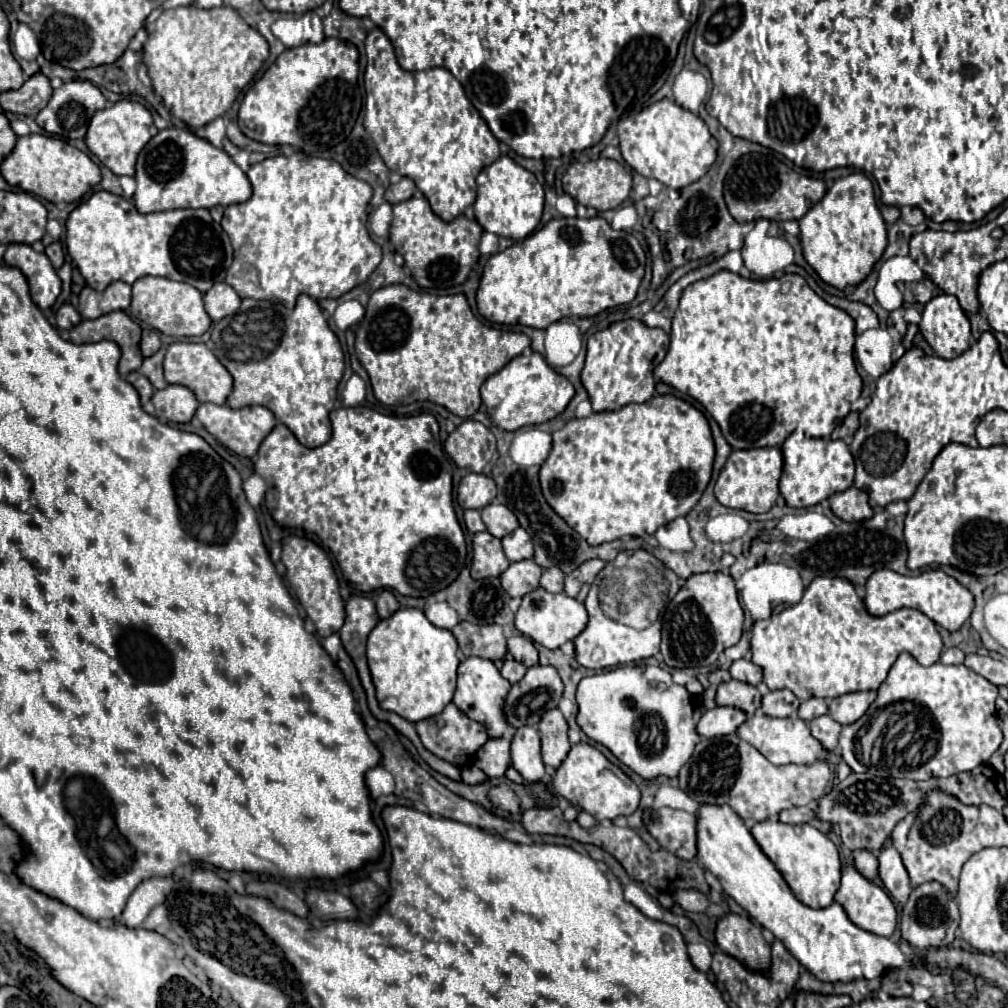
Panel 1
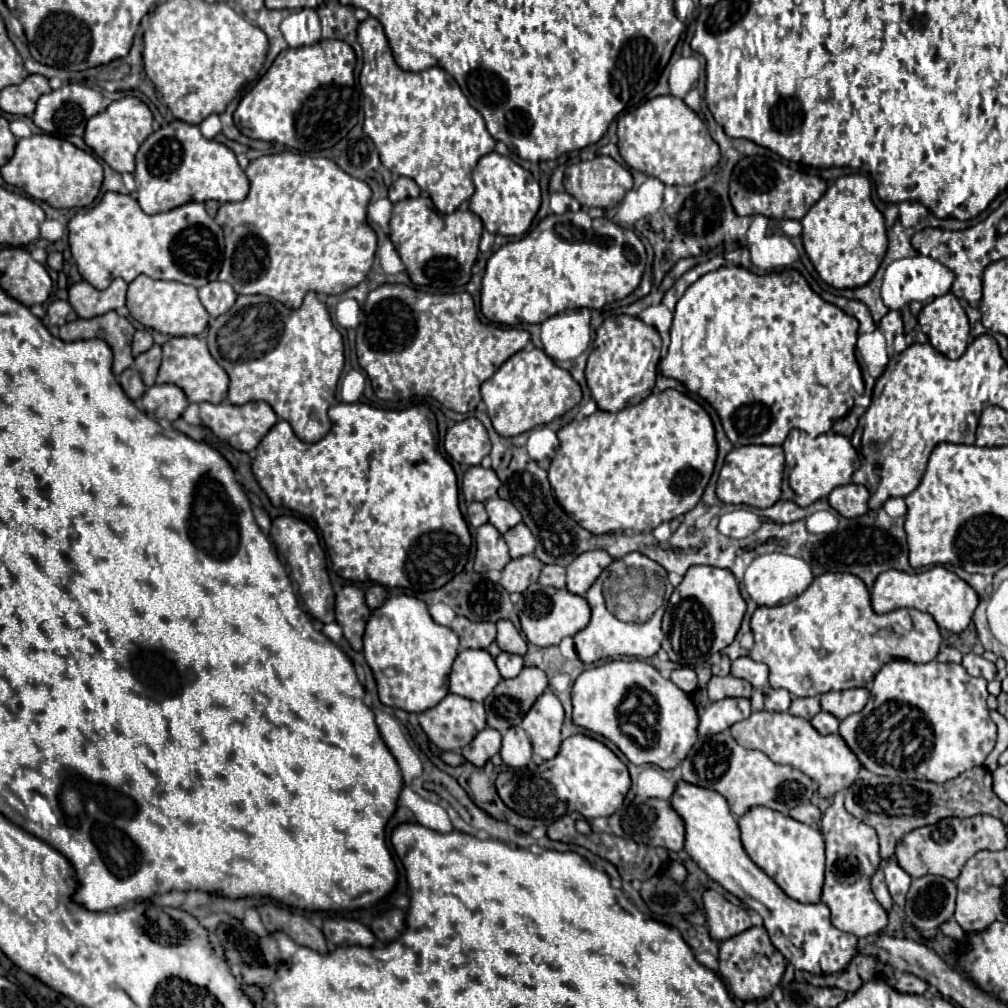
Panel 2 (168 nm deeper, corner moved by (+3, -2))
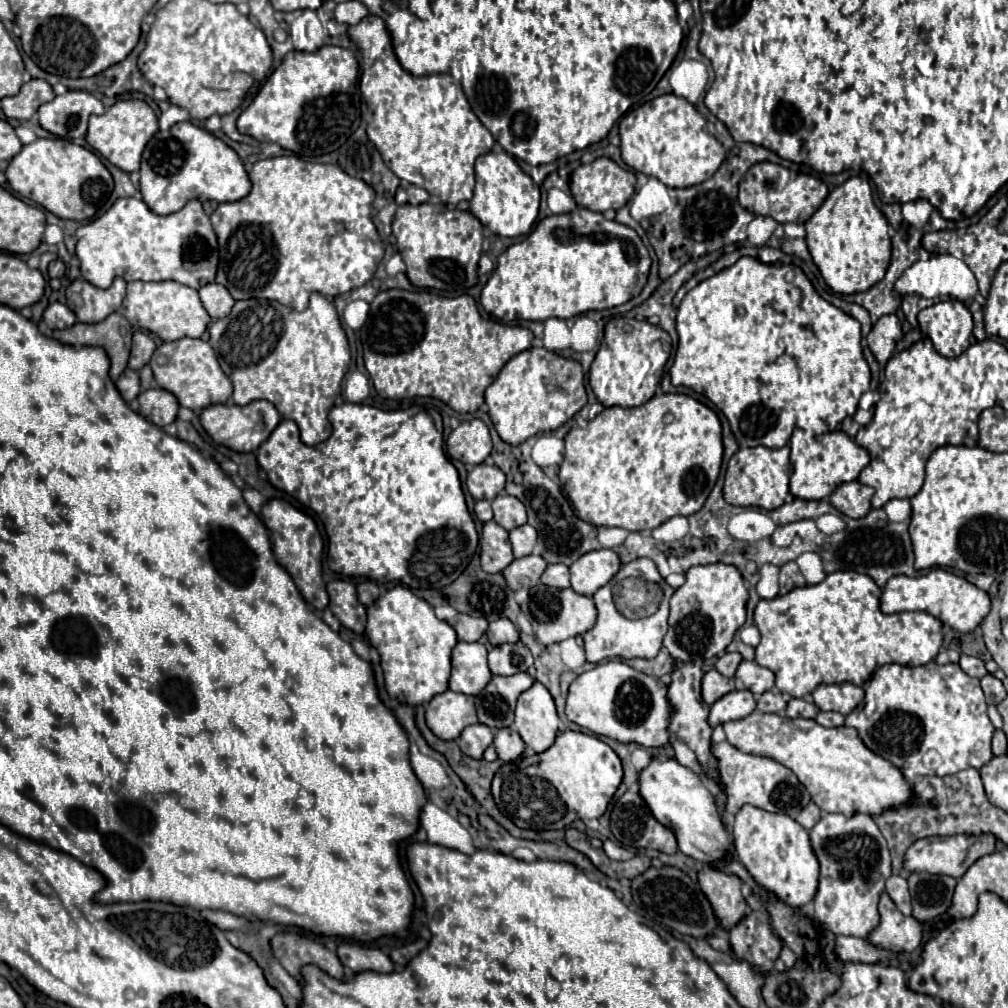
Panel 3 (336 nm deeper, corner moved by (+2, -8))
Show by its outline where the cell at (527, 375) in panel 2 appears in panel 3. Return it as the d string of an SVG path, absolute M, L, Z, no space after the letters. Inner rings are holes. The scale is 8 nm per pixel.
M528 348L516 354L486 388L486 404L492 424L506 444L518 446L530 436L552 432L568 422L584 404L584 372L580 362L544 348Z

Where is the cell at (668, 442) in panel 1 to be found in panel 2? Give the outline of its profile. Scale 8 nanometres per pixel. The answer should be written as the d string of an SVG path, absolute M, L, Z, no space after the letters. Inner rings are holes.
M677 390L653 392L641 404L619 412L597 410L593 416L565 424L557 436L559 448L547 470L549 484L561 508L595 536L617 530L651 532L661 522L683 516L701 500L717 460L715 430L709 414L701 404Z

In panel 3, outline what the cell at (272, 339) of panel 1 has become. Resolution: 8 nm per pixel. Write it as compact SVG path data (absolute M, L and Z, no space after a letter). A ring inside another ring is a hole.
M314 292L310 296L310 306L304 312L296 312L294 308L288 308L276 300L242 300L234 304L232 312L226 318L214 320L208 332L210 346L214 348L222 370L234 384L232 398L238 406L254 400L274 402L284 418L296 420L304 444L314 446L330 438L332 426L328 422L328 410L332 408L334 396L336 392L340 392L342 378L350 366L348 338L332 302Z

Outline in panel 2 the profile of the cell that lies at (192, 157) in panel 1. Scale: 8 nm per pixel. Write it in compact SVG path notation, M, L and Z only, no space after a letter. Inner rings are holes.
M173 120L167 126L161 126L155 130L139 148L137 152L137 166L135 166L135 182L137 182L137 202L143 212L147 214L157 214L157 212L169 212L177 206L183 206L187 202L207 202L207 200L217 200L217 202L239 202L247 196L249 192L249 180L245 172L239 168L235 154L215 142L203 138L197 126L191 126L181 120Z

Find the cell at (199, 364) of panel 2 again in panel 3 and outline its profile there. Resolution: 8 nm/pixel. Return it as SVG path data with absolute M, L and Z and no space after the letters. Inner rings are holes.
M180 338L174 342L164 342L156 348L150 368L154 372L154 380L160 388L172 392L180 406L190 410L202 410L210 404L224 404L232 396L232 382L222 372L212 346L200 338Z

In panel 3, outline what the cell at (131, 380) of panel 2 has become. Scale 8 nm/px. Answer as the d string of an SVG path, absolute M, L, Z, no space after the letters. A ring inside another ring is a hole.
M126 368L124 374L116 382L116 388L118 388L118 392L122 394L122 398L126 402L134 400L140 394L140 378L138 378L138 372L132 370L132 368Z

